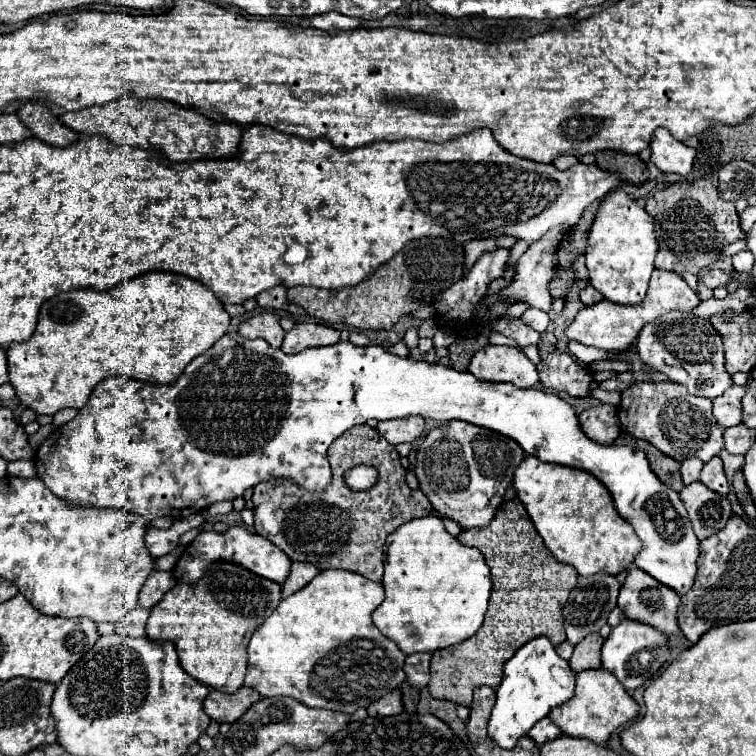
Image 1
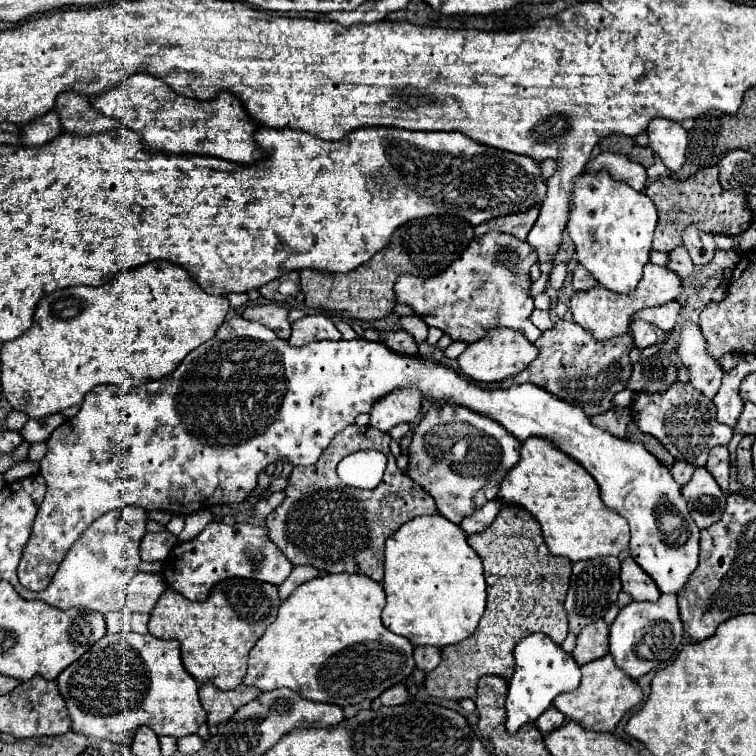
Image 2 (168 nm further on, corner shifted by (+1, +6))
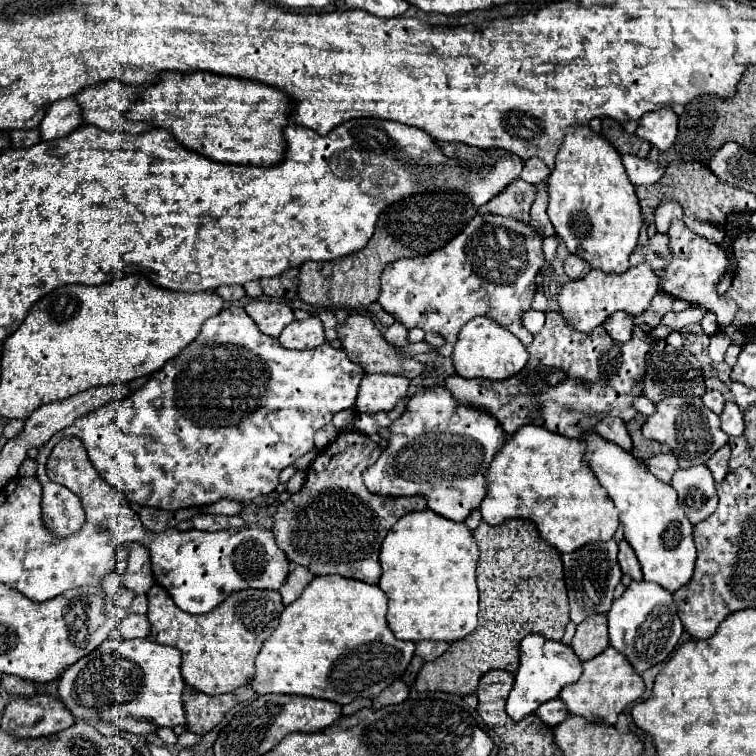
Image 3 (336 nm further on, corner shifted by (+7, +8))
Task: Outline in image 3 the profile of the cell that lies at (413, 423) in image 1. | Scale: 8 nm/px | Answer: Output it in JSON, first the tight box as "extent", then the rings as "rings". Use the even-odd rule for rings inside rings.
{"extent":[356,375,410,413],"rings":[[[364,375],[358,389],[356,405],[360,413],[390,411],[408,391],[410,381],[400,375]]]}

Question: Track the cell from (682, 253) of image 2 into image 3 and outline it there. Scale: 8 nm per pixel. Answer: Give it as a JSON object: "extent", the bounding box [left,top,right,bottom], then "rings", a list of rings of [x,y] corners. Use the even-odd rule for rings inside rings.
{"extent":[630,233,670,273],"rings":[[[664,233],[652,235],[644,245],[638,245],[634,249],[634,253],[630,255],[630,267],[640,263],[646,263],[656,273],[662,273],[662,267],[670,263],[670,249],[668,249],[668,239]]]}

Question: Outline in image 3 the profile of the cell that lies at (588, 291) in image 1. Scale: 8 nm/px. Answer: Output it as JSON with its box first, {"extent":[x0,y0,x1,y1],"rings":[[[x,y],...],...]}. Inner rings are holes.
{"extent":[564,255,590,279],"rings":[[[568,255],[568,259],[564,261],[564,271],[570,279],[580,279],[590,271],[590,265],[584,259],[578,259],[576,255]]]}

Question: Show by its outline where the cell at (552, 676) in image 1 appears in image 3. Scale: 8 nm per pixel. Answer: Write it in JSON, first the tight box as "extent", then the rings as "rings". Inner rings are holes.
{"extent":[506,635,582,721],"rings":[[[528,635],[520,643],[520,667],[516,673],[514,689],[508,697],[506,711],[514,721],[522,721],[526,715],[532,715],[542,703],[556,699],[562,691],[562,687],[576,683],[582,675],[582,661],[574,653],[570,645],[564,645],[560,641],[546,639],[544,635]]]}

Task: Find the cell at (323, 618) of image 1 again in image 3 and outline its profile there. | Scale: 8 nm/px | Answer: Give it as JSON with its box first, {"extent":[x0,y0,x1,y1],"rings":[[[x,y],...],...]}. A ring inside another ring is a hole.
{"extent":[250,575,414,705],"rings":[[[340,575],[316,577],[304,595],[284,609],[280,625],[274,635],[262,645],[256,659],[256,675],[250,685],[256,693],[284,693],[284,695],[304,695],[314,699],[326,699],[346,705],[358,697],[376,697],[386,687],[406,671],[412,655],[414,643],[406,643],[394,637],[386,621],[388,597],[378,585],[368,585],[364,581],[346,579]]]}

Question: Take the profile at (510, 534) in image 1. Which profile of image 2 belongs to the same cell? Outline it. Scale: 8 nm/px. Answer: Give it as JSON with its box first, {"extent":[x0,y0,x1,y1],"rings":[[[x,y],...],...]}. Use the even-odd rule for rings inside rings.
{"extent":[424,505,572,701],"rings":[[[502,505],[496,521],[488,529],[468,535],[468,545],[484,563],[488,583],[484,615],[468,639],[442,649],[440,665],[424,681],[432,697],[456,701],[476,697],[476,683],[484,675],[508,679],[512,675],[512,651],[524,637],[544,633],[560,645],[568,635],[564,597],[570,585],[572,563],[548,551],[540,525],[524,507]]]}

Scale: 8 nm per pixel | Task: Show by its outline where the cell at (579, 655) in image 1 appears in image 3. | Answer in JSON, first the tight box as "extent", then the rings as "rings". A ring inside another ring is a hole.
{"extent":[572,615,610,661],"rings":[[[594,615],[578,625],[576,635],[572,639],[572,649],[582,661],[600,655],[610,645],[606,621],[606,615]]]}

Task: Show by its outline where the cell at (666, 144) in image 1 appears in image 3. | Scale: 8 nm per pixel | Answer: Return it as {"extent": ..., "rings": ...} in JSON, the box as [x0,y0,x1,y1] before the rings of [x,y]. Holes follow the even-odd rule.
{"extent":[636,107,678,151],"rings":[[[662,107],[654,113],[646,113],[638,121],[636,135],[660,151],[666,151],[674,141],[678,133],[678,117],[670,107]]]}

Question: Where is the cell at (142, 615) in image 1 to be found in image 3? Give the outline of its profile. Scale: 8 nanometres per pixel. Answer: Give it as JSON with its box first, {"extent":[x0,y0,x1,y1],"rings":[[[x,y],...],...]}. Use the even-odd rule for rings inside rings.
{"extent":[120,613,150,639],"rings":[[[128,613],[120,623],[122,639],[146,639],[150,635],[150,623],[146,615],[132,615]]]}

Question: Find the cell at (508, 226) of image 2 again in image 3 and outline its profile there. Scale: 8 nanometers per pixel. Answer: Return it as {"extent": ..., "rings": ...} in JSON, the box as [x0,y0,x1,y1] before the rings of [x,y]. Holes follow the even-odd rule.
{"extent":[478,179,536,223],"rings":[[[516,179],[514,183],[510,183],[510,187],[506,187],[506,191],[496,195],[490,203],[482,205],[478,209],[478,213],[504,215],[504,217],[522,219],[524,223],[528,223],[530,221],[530,205],[532,205],[534,197],[536,197],[534,185],[530,185],[522,179]]]}

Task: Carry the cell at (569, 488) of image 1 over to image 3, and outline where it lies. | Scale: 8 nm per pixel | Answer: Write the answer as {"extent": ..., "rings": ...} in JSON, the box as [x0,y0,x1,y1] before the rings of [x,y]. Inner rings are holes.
{"extent":[478,427,620,553],"rings":[[[520,427],[514,435],[508,437],[502,451],[498,451],[486,471],[486,495],[478,509],[482,519],[488,525],[500,525],[508,519],[528,519],[536,523],[540,537],[560,553],[576,551],[578,547],[592,541],[612,539],[620,525],[618,509],[614,507],[604,487],[600,487],[596,475],[584,463],[584,453],[584,443],[562,439],[562,435],[554,435],[544,427]]]}

